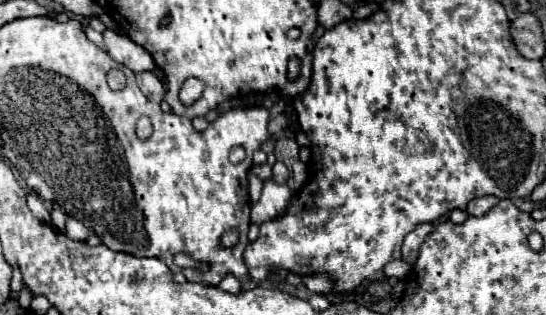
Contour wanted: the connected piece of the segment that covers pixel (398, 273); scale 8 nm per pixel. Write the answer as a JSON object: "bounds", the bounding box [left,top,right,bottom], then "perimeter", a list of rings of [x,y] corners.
{"bounds":[384,260,410,278],"perimeter":[[[394,260],[394,262],[390,262],[386,268],[384,268],[384,272],[386,272],[386,276],[396,276],[396,278],[406,278],[406,274],[410,272],[410,264],[406,264],[404,260]]]}

